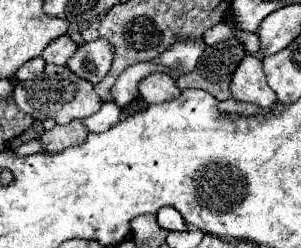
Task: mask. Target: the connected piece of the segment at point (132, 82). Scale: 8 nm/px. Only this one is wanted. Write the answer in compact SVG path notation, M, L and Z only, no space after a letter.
M142 62L142 64L134 64L130 68L126 68L116 84L112 86L112 102L118 106L118 108L124 108L132 98L138 96L138 82L152 74L152 72L166 72L166 68L162 66L154 66L150 62Z

